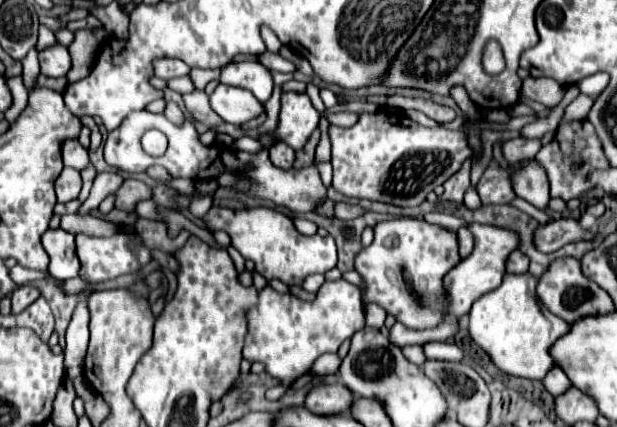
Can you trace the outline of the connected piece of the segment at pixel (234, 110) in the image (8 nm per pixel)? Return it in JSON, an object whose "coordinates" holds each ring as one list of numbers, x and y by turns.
{"coordinates":[[218,85,210,95,210,105,226,123,232,125,242,125,264,113,264,105,250,91,230,85]]}

